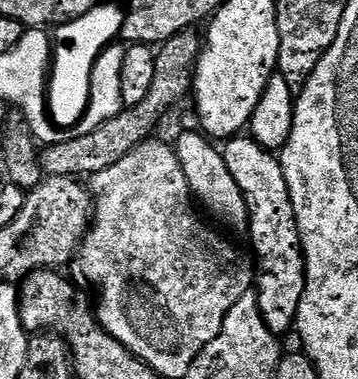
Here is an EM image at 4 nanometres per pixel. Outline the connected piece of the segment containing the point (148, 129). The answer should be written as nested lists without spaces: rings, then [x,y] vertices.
[[[188,28],[161,44],[154,58],[151,88],[144,101],[130,108],[123,108],[114,118],[102,122],[93,131],[81,134],[66,142],[47,144],[40,152],[43,174],[52,176],[89,177],[108,169],[126,156],[131,149],[145,142],[155,131],[158,121],[185,94],[189,94],[193,84],[193,68],[201,55],[202,39],[197,30]]]

